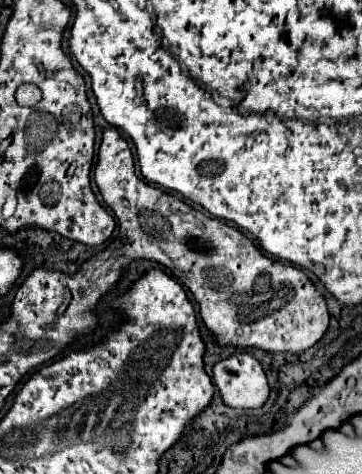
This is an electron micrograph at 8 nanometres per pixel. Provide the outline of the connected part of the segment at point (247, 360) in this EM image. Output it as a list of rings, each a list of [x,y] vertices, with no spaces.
[[[236,351],[232,357],[216,363],[212,381],[222,401],[234,409],[262,407],[270,395],[262,365],[246,351]]]

